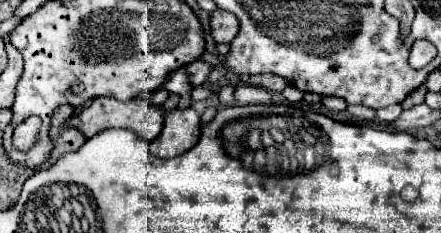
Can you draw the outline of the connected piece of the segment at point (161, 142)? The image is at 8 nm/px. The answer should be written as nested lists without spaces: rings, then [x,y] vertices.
[[[172,108],[164,116],[164,128],[160,136],[154,140],[152,148],[154,154],[170,158],[170,156],[180,156],[192,146],[196,146],[200,138],[200,116],[192,108]]]

